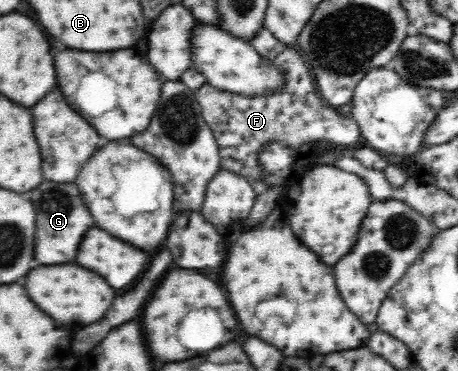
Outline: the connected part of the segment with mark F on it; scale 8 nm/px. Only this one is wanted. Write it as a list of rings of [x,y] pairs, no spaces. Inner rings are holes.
[[[261,26],[248,42],[261,56],[284,70],[286,89],[268,97],[247,98],[219,91],[207,83],[195,90],[194,98],[200,104],[201,118],[216,137],[222,168],[244,176],[259,195],[266,188],[264,168],[260,165],[260,150],[265,148],[266,144],[279,143],[289,148],[300,147],[309,141],[353,144],[362,134],[352,113],[341,116],[322,98],[311,68],[296,45],[277,40],[266,26]]]

